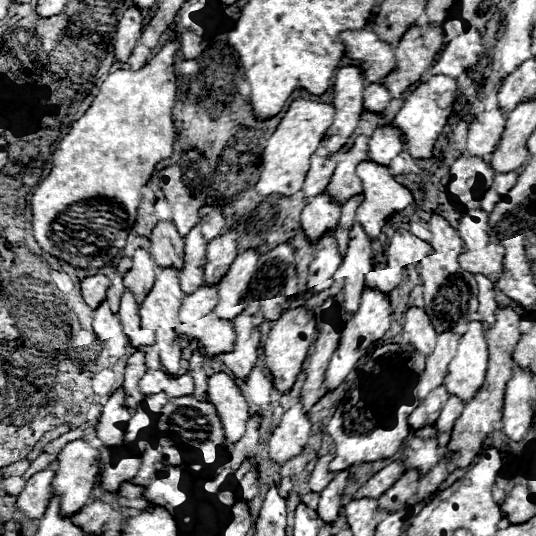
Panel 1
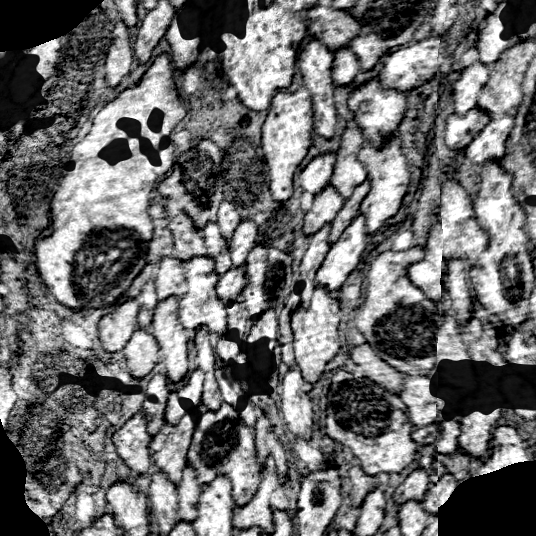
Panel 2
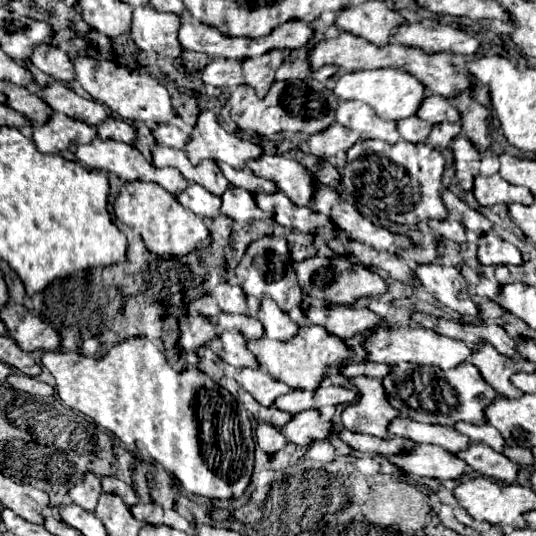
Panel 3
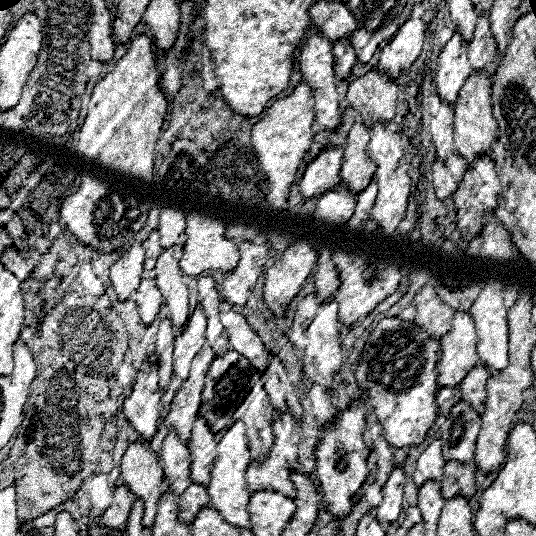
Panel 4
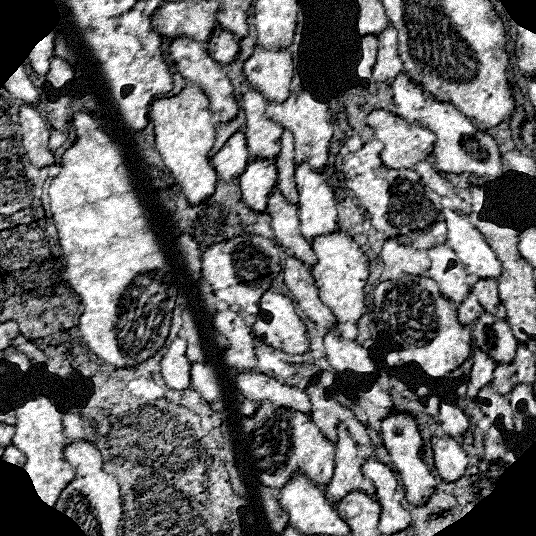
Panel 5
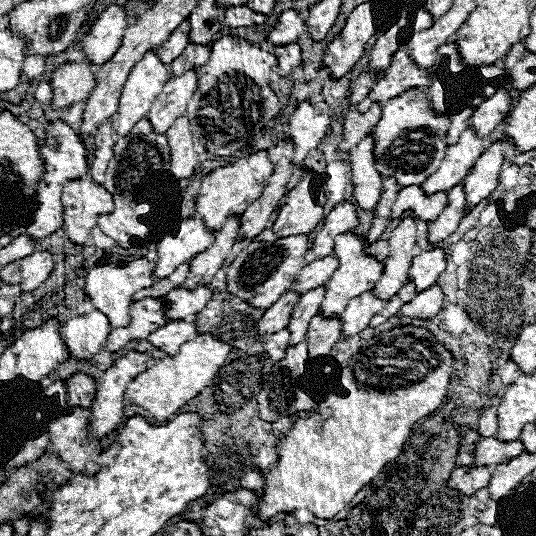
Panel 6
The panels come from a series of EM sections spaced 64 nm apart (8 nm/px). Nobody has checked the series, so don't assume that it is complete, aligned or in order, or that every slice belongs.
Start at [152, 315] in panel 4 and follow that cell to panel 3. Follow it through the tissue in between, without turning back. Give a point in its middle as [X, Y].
[306, 428]

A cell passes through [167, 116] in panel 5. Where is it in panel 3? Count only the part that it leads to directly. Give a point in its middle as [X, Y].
[167, 228]

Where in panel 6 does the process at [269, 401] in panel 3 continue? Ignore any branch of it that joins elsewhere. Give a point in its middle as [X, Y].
[360, 310]

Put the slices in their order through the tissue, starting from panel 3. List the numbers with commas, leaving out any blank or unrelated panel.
3, 1, 6, 5, 2, 4

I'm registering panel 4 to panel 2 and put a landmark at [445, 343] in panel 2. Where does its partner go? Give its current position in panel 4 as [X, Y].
[488, 297]

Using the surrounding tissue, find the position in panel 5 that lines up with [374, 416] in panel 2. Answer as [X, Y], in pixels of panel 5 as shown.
[425, 319]

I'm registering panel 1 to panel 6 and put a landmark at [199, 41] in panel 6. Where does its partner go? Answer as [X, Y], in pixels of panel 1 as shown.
[417, 439]

